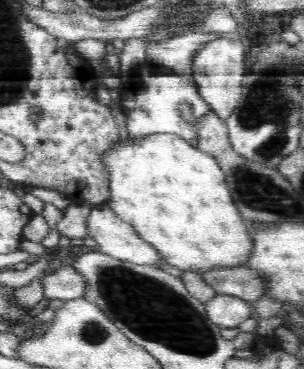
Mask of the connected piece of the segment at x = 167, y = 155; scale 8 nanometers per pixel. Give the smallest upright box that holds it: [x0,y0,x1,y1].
[108,135,254,274]

